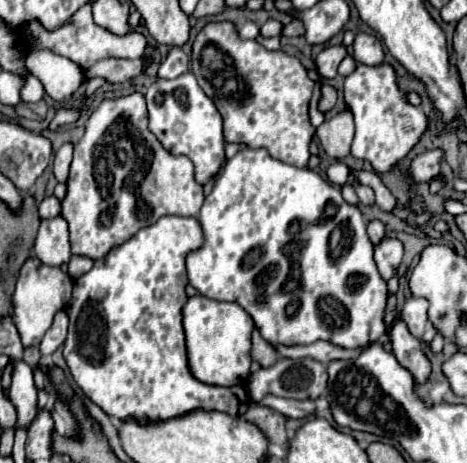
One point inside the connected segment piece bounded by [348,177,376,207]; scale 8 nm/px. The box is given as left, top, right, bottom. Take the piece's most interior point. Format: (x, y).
(365, 194)

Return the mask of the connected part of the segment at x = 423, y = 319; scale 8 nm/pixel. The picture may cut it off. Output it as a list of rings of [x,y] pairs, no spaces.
[[[410,297],[406,299],[402,311],[400,311],[400,317],[406,321],[410,333],[414,337],[422,337],[424,331],[426,331],[426,323],[428,323],[428,317],[426,317],[426,309],[428,309],[428,303],[426,299],[416,299],[416,297]]]

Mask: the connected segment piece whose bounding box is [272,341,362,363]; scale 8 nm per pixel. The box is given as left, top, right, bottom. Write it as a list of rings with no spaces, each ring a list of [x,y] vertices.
[[[316,341],[312,345],[272,345],[278,357],[290,357],[290,359],[300,359],[300,357],[312,357],[320,363],[330,363],[338,359],[354,359],[354,355],[360,355],[362,349],[358,351],[346,351],[342,347],[334,347],[328,341]]]

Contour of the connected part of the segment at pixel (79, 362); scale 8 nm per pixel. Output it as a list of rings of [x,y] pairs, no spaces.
[[[162,217],[158,223],[140,229],[104,259],[94,261],[94,267],[74,283],[72,299],[66,305],[70,327],[64,341],[64,359],[78,387],[106,415],[120,421],[150,425],[184,417],[196,409],[222,411],[234,417],[242,417],[248,411],[252,399],[244,387],[206,385],[192,375],[188,365],[182,327],[182,309],[188,301],[186,257],[202,245],[204,233],[196,217]]]

